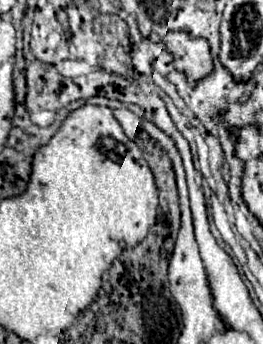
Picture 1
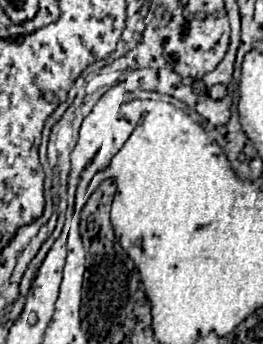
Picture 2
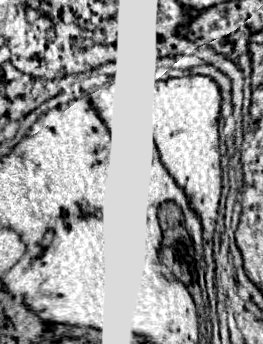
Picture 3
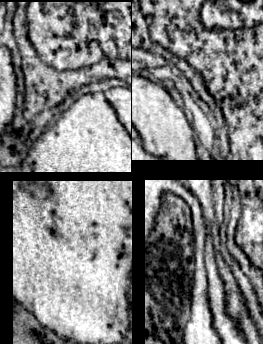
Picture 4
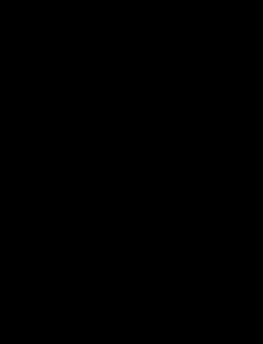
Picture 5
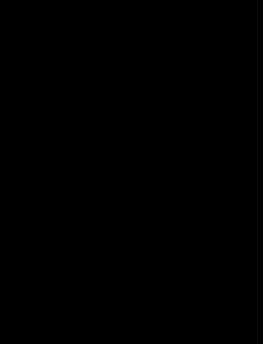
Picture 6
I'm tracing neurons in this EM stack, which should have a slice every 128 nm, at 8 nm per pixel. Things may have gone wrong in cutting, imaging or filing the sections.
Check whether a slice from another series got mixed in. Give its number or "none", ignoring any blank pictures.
none

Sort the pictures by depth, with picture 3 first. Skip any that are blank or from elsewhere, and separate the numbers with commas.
3, 4, 2, 1

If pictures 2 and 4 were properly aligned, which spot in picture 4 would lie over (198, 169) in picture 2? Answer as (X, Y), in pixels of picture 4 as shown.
(60, 159)

